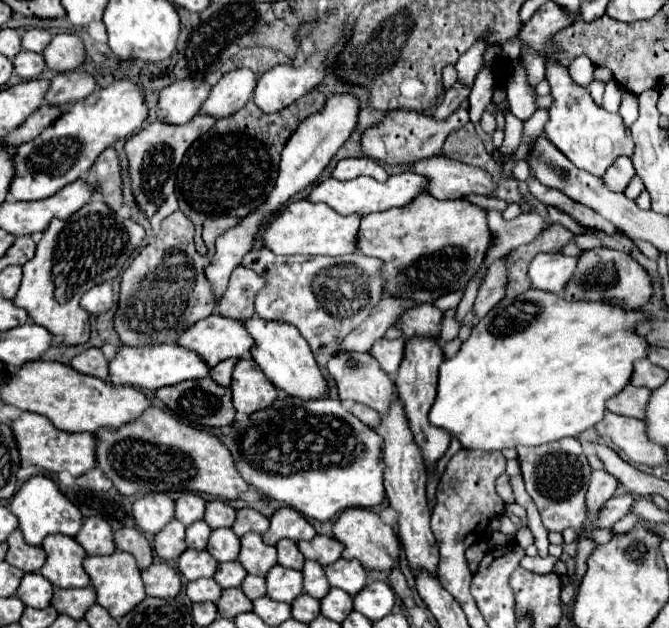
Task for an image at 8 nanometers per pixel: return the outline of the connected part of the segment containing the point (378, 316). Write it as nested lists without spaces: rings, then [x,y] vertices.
[[[382,297],[382,301],[372,309],[372,313],[362,321],[362,325],[354,329],[352,333],[348,333],[348,337],[344,337],[338,353],[370,351],[372,343],[384,337],[386,329],[392,327],[396,317],[404,313],[404,309],[414,307],[414,305],[416,305],[414,301],[396,301],[396,297]]]

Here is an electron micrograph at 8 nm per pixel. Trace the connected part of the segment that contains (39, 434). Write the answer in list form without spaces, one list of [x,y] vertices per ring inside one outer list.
[[[24,413],[18,419],[10,423],[16,447],[20,453],[20,463],[22,467],[26,465],[38,465],[50,473],[60,473],[60,471],[70,471],[74,477],[84,475],[88,469],[96,465],[94,457],[94,437],[90,433],[64,433],[56,429],[46,417],[40,417],[36,413]]]

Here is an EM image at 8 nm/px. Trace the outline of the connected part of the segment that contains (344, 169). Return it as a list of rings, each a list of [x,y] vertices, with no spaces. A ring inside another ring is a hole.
[[[350,157],[350,159],[342,159],[338,161],[338,165],[332,169],[332,177],[338,181],[346,181],[346,179],[354,179],[360,175],[368,175],[376,181],[386,181],[388,173],[384,171],[384,167],[378,161],[372,161],[368,157]]]

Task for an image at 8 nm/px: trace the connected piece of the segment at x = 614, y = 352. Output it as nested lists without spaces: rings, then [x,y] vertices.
[[[528,289],[522,295],[508,299],[504,297],[496,307],[492,307],[472,329],[472,335],[462,343],[460,351],[450,357],[444,359],[444,363],[440,365],[440,375],[438,375],[438,395],[436,401],[430,409],[430,423],[436,427],[446,429],[448,433],[452,433],[460,445],[464,449],[482,449],[482,451],[502,451],[502,449],[510,449],[510,447],[518,447],[518,445],[526,445],[526,447],[536,447],[542,443],[550,443],[550,441],[558,441],[562,437],[576,437],[578,433],[582,433],[584,429],[594,427],[602,417],[604,417],[604,401],[614,397],[614,393],[620,393],[620,389],[624,389],[626,383],[630,383],[630,375],[632,375],[632,363],[636,359],[644,359],[646,357],[646,349],[648,343],[634,331],[634,325],[638,321],[650,319],[646,313],[642,311],[624,311],[620,307],[616,307],[614,303],[592,303],[592,301],[562,301],[560,295],[554,293],[544,293],[544,291],[536,291],[536,289]]]

